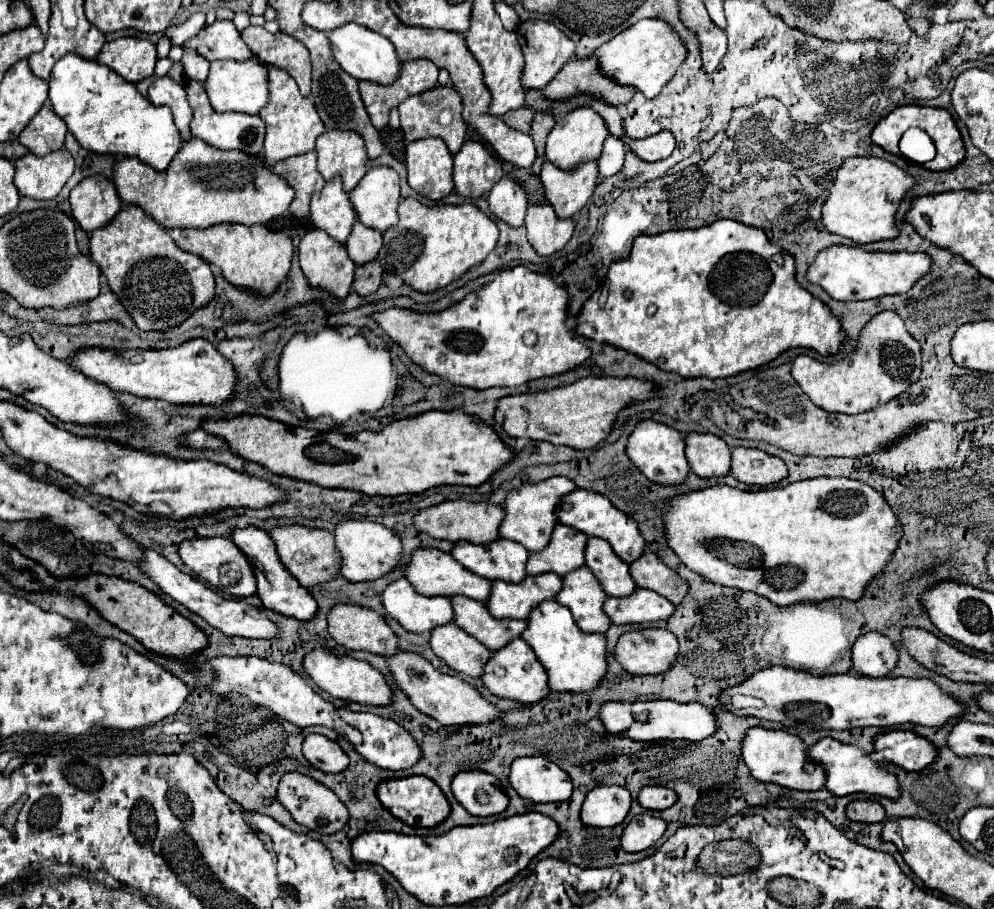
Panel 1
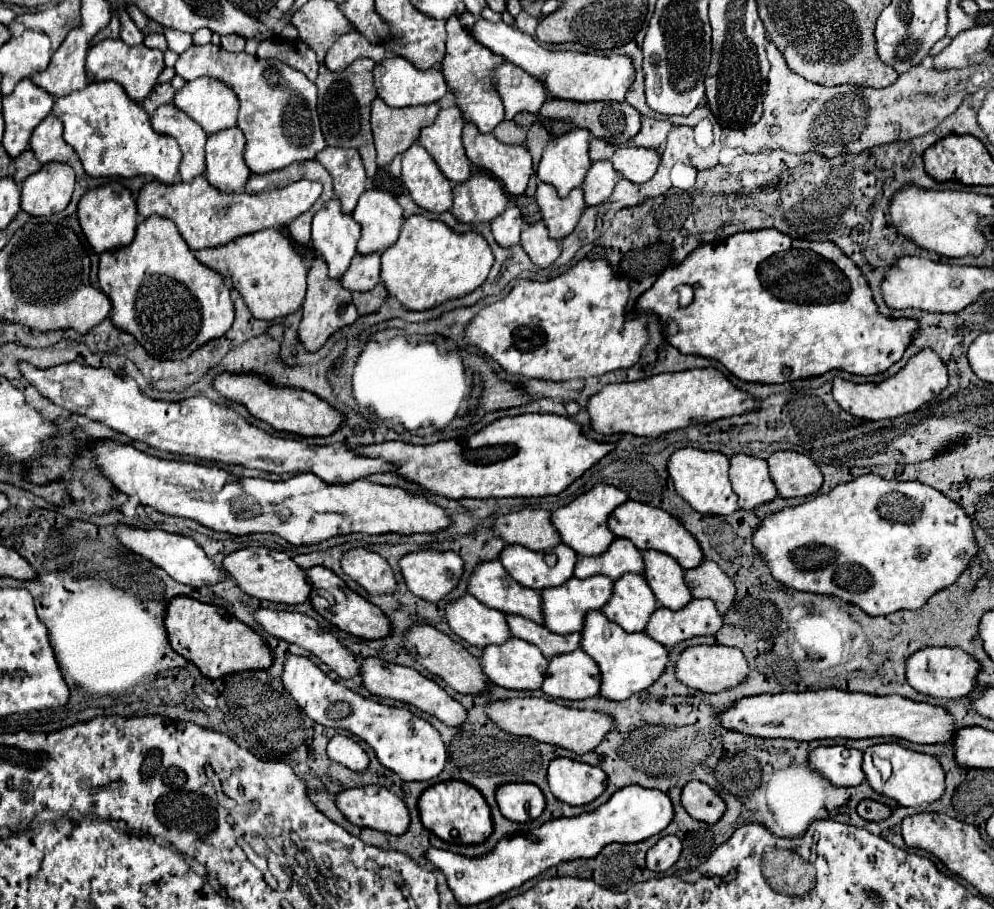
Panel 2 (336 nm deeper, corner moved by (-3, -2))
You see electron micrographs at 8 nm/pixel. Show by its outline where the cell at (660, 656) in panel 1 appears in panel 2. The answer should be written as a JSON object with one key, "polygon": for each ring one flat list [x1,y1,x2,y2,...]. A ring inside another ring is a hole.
{"polygon":[[690,646,680,652,676,660,676,678,696,690,702,692,718,692,726,690,730,686,736,686,746,678,748,666,744,660,744,654,738,648,728,648,728,646]]}

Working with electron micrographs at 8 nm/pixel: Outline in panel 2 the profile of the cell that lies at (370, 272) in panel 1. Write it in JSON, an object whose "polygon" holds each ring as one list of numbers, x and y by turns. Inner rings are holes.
{"polygon":[[382,282,376,284,368,292,352,292,354,306,358,308,358,314,372,314,372,312,376,312,382,306,382,302,384,302,386,296,388,296,388,292,386,292,386,288,384,288]]}

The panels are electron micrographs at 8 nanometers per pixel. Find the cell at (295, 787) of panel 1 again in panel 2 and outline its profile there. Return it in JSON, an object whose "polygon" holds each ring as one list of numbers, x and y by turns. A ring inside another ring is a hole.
{"polygon":[[384,786,342,790,334,798,338,810,354,824,386,834,404,834,410,824,406,804]]}

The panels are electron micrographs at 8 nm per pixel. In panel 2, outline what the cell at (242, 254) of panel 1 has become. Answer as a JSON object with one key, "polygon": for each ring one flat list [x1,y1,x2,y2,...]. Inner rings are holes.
{"polygon":[[274,228,234,238,224,246,198,250,196,258,208,268,222,274,232,284,232,288,242,294,248,310,258,320,274,320,286,316,298,310,304,302,306,268,302,264,302,258,292,248,290,240]]}

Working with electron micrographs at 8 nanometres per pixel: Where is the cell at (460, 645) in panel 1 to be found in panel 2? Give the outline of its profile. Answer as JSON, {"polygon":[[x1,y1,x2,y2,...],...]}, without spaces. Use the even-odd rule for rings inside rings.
{"polygon":[[508,638,504,644,492,644,482,650,480,656,482,672,498,686,512,688,512,690,536,690,542,684,548,660,542,656,542,652,524,640,518,638]]}

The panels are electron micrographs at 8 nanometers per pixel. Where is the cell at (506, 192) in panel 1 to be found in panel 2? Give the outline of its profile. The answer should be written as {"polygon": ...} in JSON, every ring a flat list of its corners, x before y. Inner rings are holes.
{"polygon":[[510,204,498,218,492,220,492,234,498,244,510,248,520,242,520,232,522,232,524,220,516,204]]}

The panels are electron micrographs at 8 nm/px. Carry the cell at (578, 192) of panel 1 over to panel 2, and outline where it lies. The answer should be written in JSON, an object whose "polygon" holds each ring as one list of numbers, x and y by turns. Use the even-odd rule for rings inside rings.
{"polygon":[[538,184,536,200,542,210,542,218,550,232,550,238,556,240,566,238,574,230,586,208,582,188,574,188,566,198,560,198,554,186]]}

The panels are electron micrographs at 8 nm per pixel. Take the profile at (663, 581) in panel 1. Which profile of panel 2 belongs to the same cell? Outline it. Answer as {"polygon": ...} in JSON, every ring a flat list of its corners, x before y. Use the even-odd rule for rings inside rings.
{"polygon":[[704,560,702,566,684,570,684,578,692,592,692,598,710,598,720,614,730,608,736,590,730,578,718,568,716,562]]}

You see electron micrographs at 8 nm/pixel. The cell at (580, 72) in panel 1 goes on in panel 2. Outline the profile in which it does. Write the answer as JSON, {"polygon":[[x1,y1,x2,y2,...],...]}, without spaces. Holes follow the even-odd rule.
{"polygon":[[548,98,540,108,540,114,544,118,570,120,578,128,590,130,594,138,602,138,610,144,626,144,640,130,640,114,638,110,634,110,634,106,626,102,570,102,560,98]]}

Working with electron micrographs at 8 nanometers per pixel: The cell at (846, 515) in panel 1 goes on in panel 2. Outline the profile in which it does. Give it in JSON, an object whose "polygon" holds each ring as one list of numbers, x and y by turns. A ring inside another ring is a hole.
{"polygon":[[876,474,858,476,852,482,836,486,834,490,830,490,824,496,816,496,816,498,812,498,812,500,800,504,800,506,790,506,790,508,784,508,780,512,776,512,776,514,768,514,752,534,752,546,756,548,756,552,762,556,762,560,770,568,772,578,778,580,780,584,784,584,786,588,794,588,794,590,800,590,800,592,816,592,816,594,834,594,834,596,838,596,846,602,852,602,852,604,860,606,870,616,890,614,890,612,904,610,904,608,906,610,920,608,932,594,936,594,938,590,956,582,956,578,962,574,962,570,966,570,966,564,970,564,970,560,976,554,976,542,974,542,972,528,970,528,970,518,964,516,964,510,956,502,950,502,950,498,946,498,942,492,938,492,938,490,926,486,926,484,884,480]]}

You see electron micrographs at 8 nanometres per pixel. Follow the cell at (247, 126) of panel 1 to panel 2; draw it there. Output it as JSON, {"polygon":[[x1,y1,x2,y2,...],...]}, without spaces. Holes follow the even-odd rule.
{"polygon":[[238,126,214,132,206,142,206,178,224,192,244,192,250,168,244,160,244,134]]}

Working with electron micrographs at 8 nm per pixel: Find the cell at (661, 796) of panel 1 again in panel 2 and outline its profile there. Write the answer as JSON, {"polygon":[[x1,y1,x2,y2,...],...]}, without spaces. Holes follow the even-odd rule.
{"polygon":[[696,780,688,782,682,788,682,806,692,818,708,824,718,822,724,810,724,802,714,794,714,790,710,790,710,786,706,786,704,782]]}

